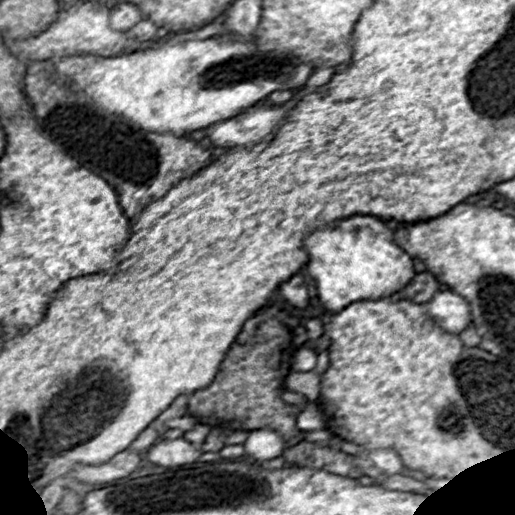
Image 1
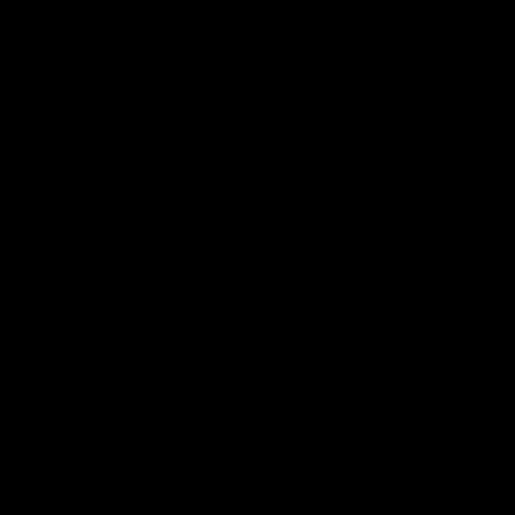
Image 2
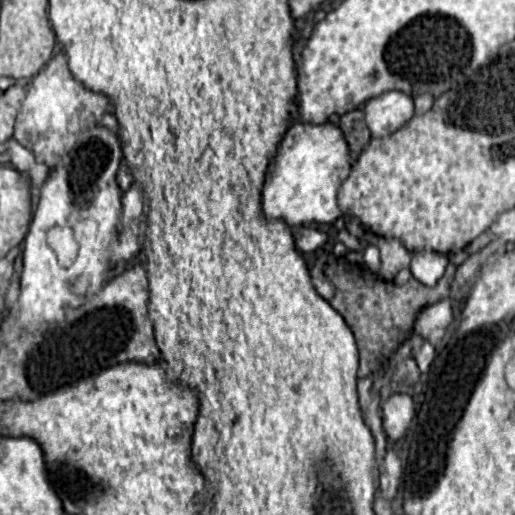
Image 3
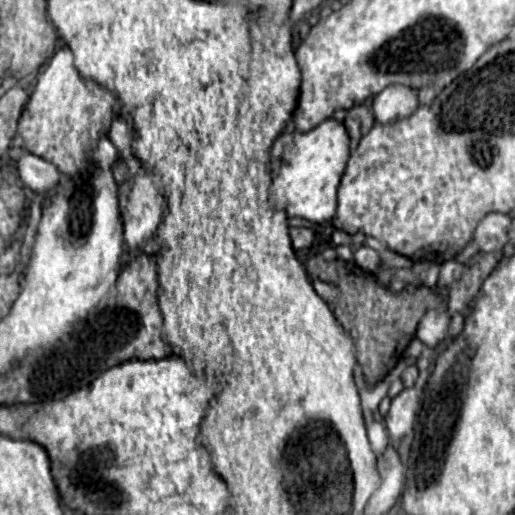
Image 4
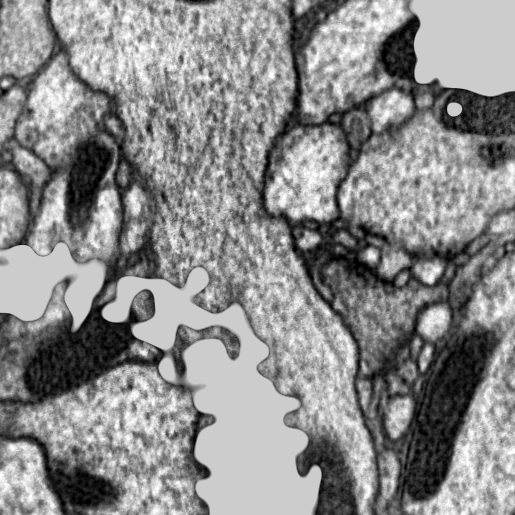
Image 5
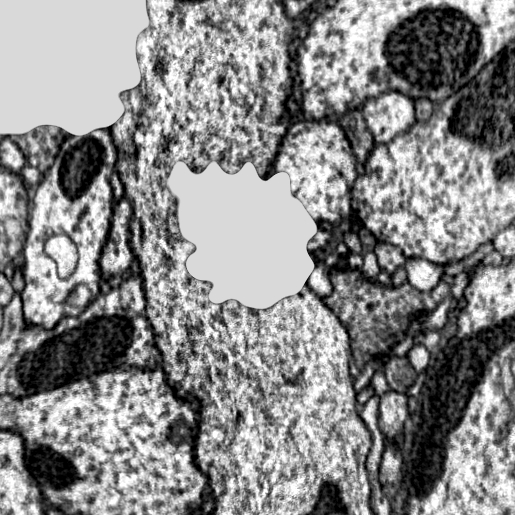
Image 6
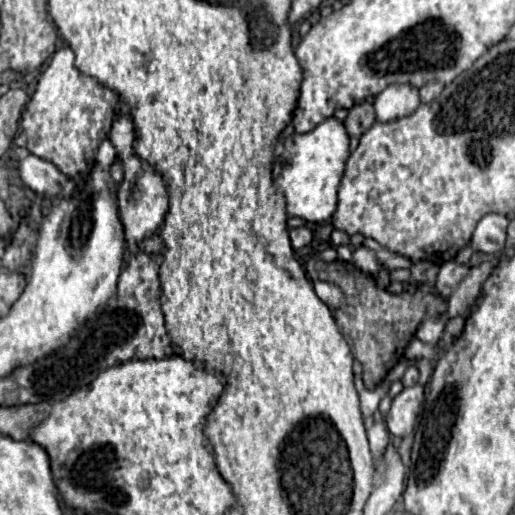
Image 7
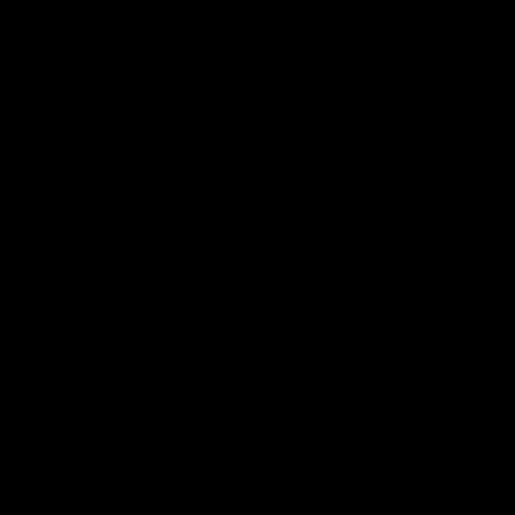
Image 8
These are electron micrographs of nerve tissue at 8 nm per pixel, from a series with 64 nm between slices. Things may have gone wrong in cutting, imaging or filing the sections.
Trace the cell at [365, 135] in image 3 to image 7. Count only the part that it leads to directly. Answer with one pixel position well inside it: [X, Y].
[360, 117]

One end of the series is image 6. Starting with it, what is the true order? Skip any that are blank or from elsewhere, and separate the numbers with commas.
6, 3, 5, 1, 4, 7

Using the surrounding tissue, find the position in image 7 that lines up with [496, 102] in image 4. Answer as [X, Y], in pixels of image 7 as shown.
[496, 102]

